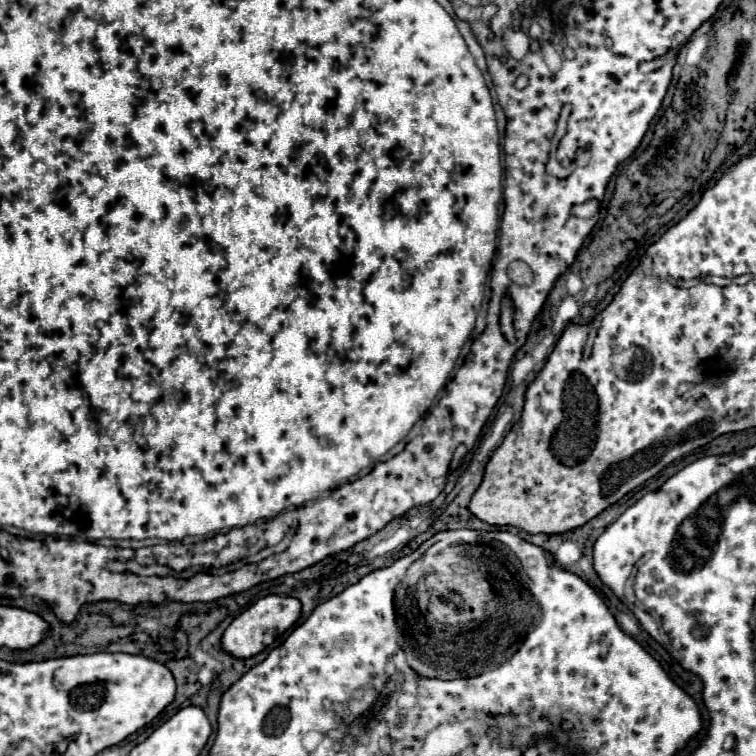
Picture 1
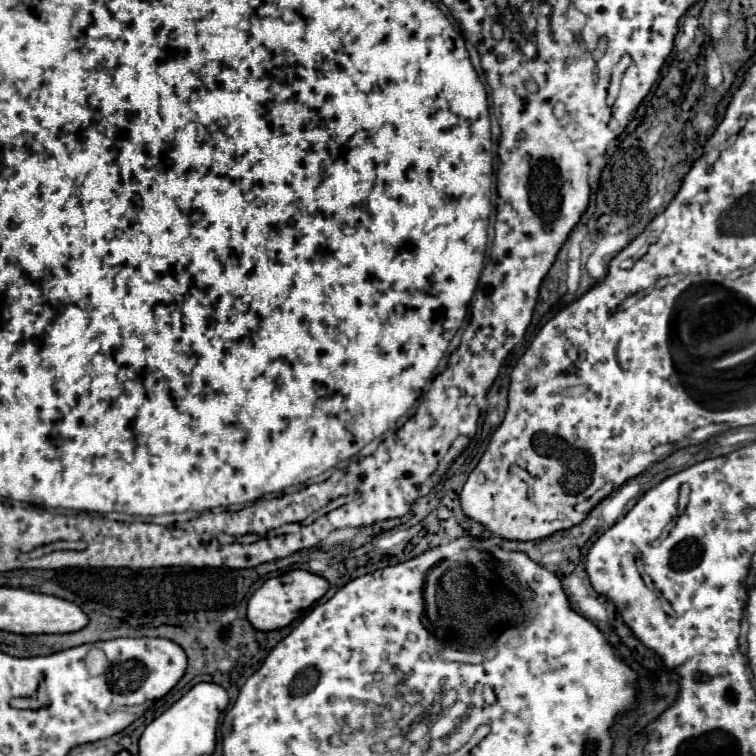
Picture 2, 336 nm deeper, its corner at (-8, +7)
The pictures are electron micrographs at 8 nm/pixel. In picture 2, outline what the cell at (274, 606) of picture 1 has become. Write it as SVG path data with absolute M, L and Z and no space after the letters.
M295 569L293 575L287 577L287 581L283 581L283 577L267 579L249 599L247 619L259 631L273 631L273 629L287 627L289 623L299 619L313 603L317 603L327 589L329 589L329 581L325 577L303 569Z

